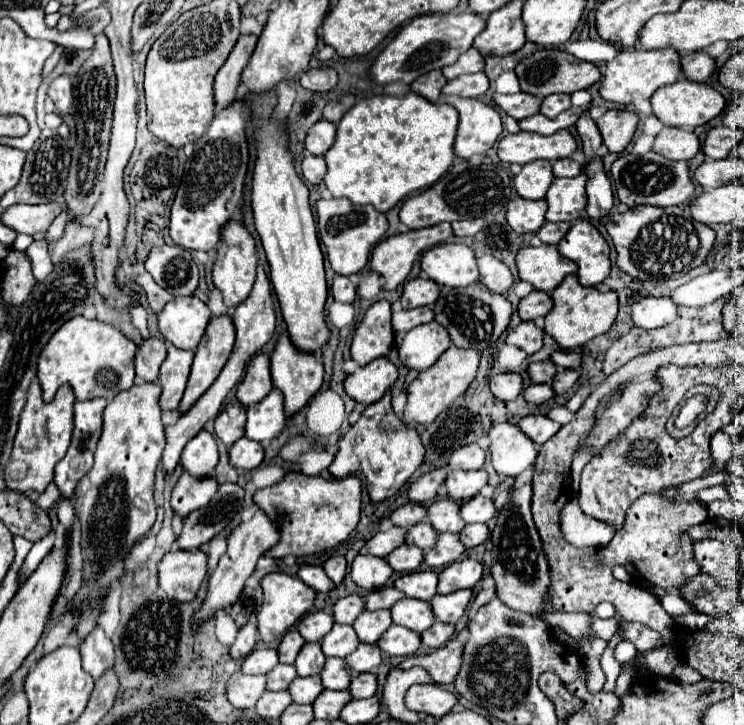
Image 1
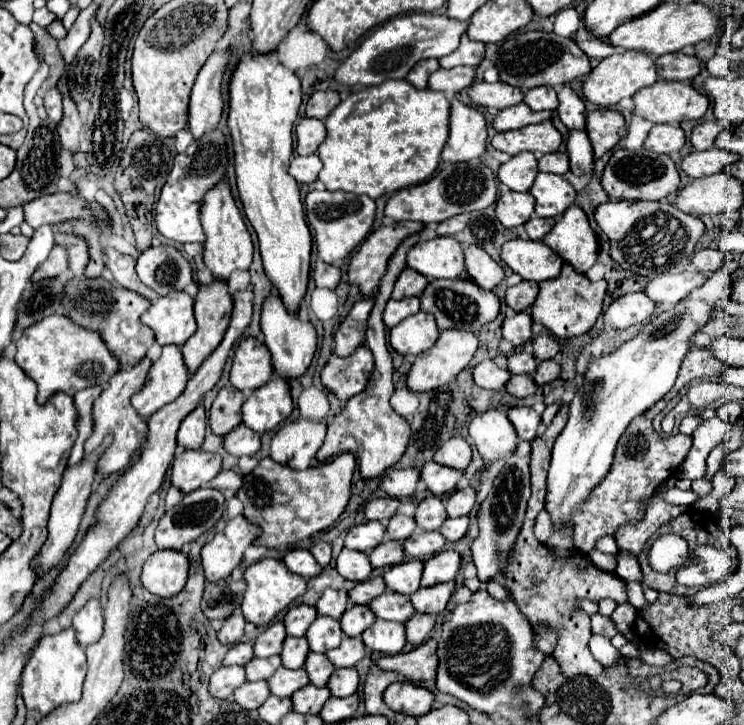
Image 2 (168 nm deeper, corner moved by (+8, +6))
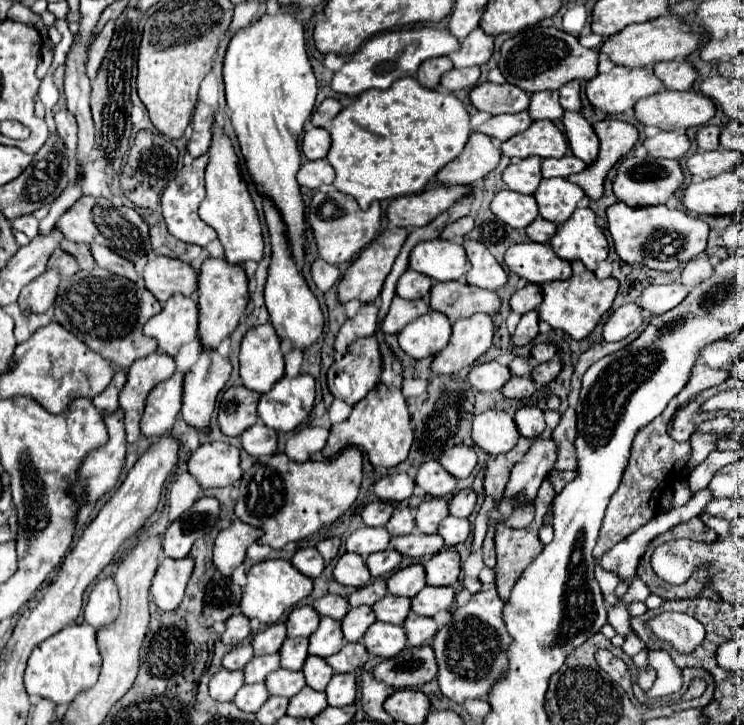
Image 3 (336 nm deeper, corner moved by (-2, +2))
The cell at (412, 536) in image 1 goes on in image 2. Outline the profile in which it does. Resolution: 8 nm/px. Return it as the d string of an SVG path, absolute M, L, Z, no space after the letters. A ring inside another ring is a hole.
M399 512L389 518L389 524L387 524L387 534L389 534L389 538L401 542L401 540L405 540L413 530L415 530L415 520L413 520L413 518L409 518L409 516L405 516L405 514L399 514Z

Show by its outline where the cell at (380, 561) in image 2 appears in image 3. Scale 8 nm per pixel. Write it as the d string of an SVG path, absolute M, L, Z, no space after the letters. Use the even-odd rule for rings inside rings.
M387 548L383 552L377 552L377 554L367 556L365 564L367 564L371 576L373 578L379 578L379 576L385 576L385 574L393 572L401 564L401 560L403 560L403 556L395 548Z

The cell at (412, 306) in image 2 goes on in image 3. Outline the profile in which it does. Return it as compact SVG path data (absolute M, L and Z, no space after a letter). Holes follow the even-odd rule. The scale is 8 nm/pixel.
M395 296L395 300L391 302L391 310L383 322L383 332L385 334L399 334L399 330L403 330L403 326L423 314L429 312L429 304L425 300L403 300L399 296Z

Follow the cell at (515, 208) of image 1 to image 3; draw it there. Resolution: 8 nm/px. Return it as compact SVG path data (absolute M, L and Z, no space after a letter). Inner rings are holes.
M501 190L491 202L493 214L513 228L527 228L539 218L539 206L533 196L523 196L511 190Z

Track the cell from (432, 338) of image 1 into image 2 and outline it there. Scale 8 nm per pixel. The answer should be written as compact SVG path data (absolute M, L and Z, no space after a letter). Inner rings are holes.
M417 312L401 320L393 330L389 330L389 344L399 354L421 354L429 350L439 336L435 316L427 312Z

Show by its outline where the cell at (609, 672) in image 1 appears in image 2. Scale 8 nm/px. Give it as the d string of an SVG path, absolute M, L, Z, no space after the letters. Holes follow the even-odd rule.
M623 602L623 604L619 604L619 606L615 608L615 612L611 614L611 618L613 618L613 622L617 624L617 628L619 628L621 634L627 636L627 634L633 632L635 614L637 614L637 610L635 610L629 602Z

